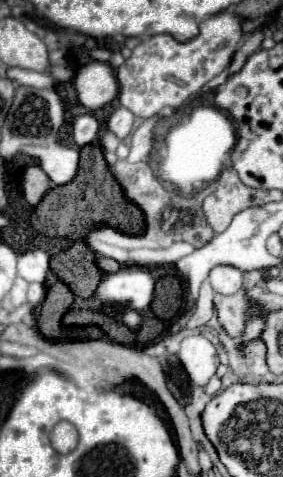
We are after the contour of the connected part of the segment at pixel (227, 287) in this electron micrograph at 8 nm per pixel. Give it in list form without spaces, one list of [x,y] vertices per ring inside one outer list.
[[[220,265],[220,267],[214,267],[208,275],[208,281],[210,285],[214,287],[216,293],[222,293],[222,295],[234,295],[236,291],[242,289],[242,271],[236,269],[236,267],[228,267],[228,265]]]

